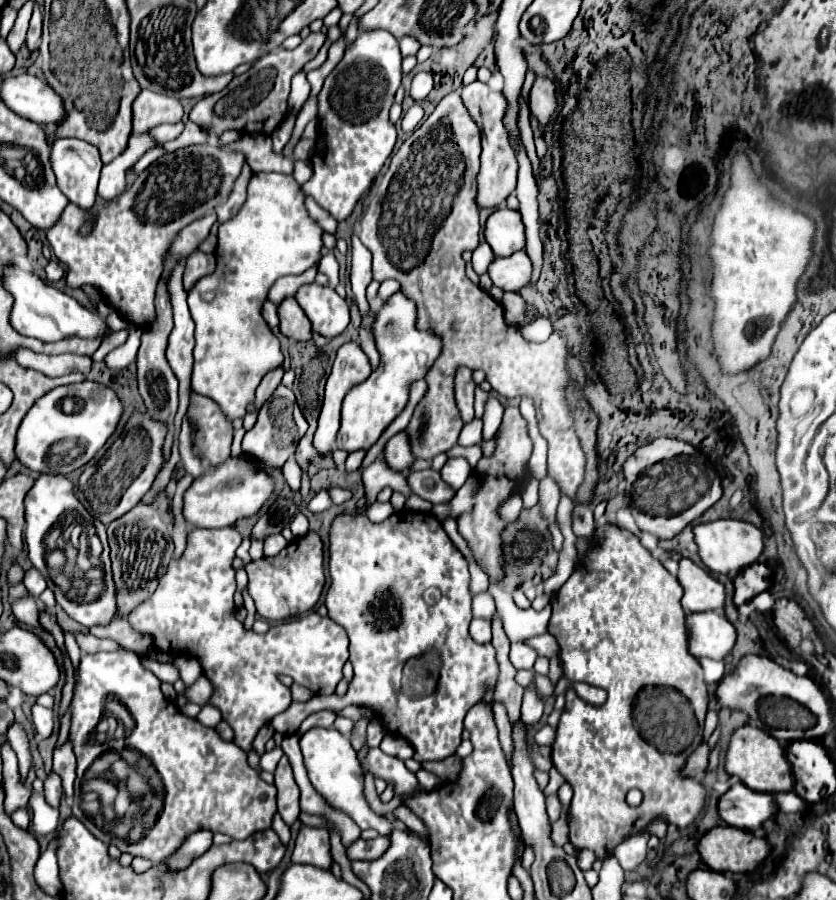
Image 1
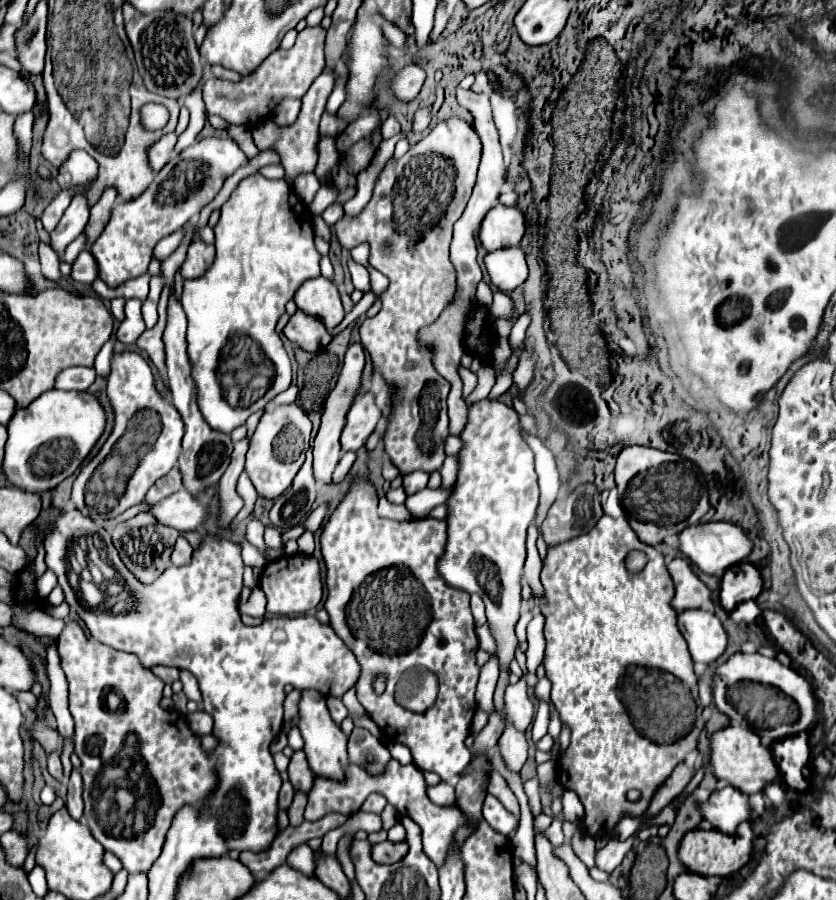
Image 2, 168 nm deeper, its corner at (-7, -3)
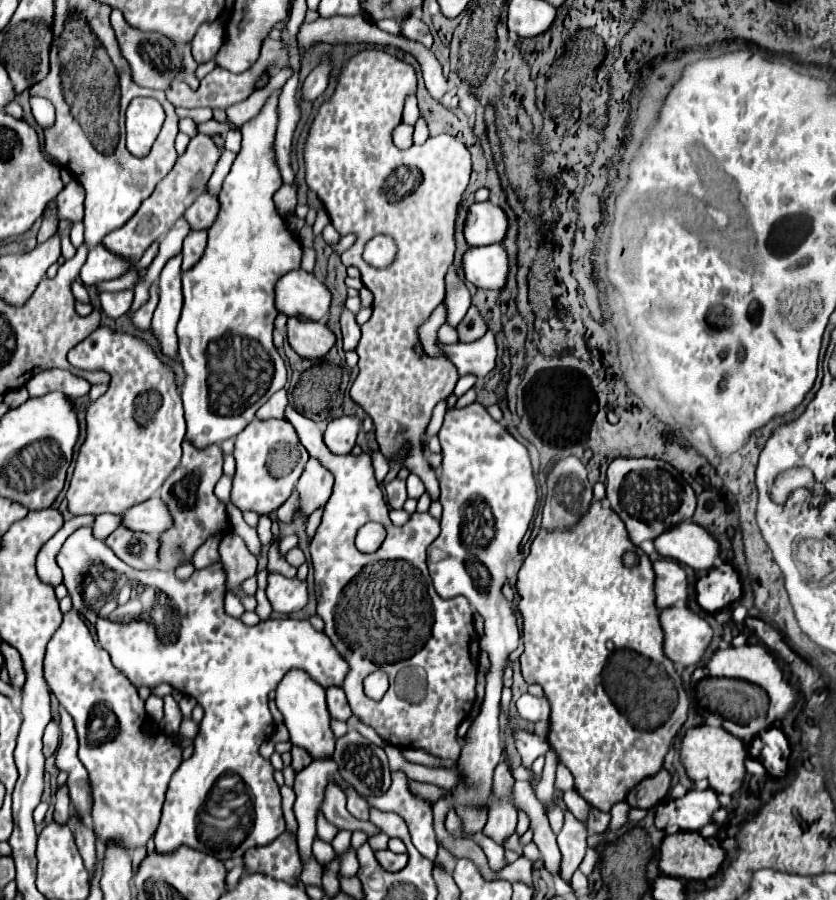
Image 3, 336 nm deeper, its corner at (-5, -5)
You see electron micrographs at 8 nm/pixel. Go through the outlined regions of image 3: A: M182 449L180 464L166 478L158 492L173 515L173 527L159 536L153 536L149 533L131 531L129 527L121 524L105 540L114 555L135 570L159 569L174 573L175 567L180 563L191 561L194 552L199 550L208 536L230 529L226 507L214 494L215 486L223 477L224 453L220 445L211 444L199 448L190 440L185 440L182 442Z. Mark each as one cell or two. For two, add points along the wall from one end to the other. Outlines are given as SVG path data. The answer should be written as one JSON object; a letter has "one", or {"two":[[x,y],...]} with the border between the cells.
{"A":{"two":[[159,536],[160,553],[156,565],[158,568]]}}

